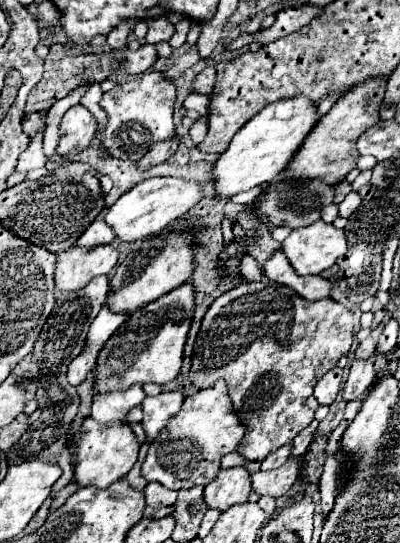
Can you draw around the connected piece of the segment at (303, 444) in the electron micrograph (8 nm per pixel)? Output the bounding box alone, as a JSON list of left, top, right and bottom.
[291,420,319,456]

